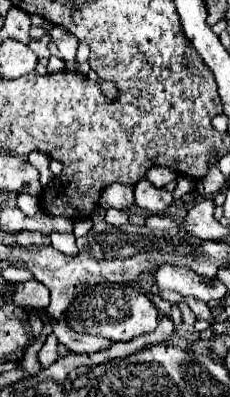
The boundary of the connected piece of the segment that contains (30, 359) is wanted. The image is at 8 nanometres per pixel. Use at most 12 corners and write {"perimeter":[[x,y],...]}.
{"perimeter":[[45,325],[41,335],[27,347],[21,369],[29,375],[39,373],[37,353],[51,333]]}

